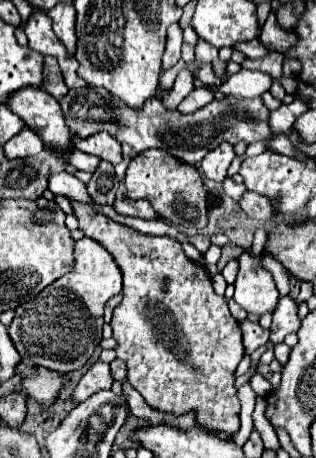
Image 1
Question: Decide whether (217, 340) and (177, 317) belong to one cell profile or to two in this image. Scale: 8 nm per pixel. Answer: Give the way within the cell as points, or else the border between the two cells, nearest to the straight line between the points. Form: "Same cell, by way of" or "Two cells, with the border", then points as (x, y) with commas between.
Same cell, by way of (194, 336)

